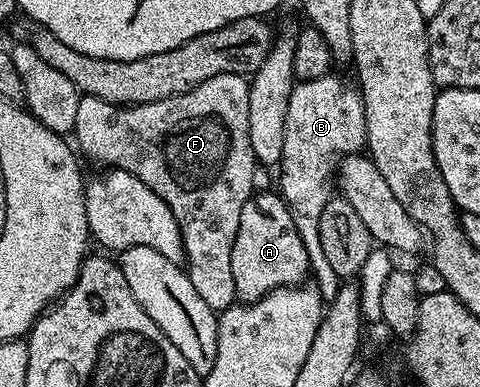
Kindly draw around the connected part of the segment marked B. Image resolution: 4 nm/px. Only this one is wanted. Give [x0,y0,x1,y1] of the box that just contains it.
[279,73,366,301]

